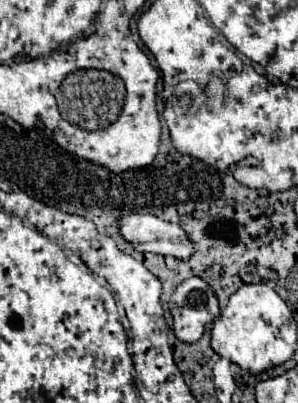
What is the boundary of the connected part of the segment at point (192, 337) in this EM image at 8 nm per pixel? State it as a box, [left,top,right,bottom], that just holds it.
[169,276,219,342]

